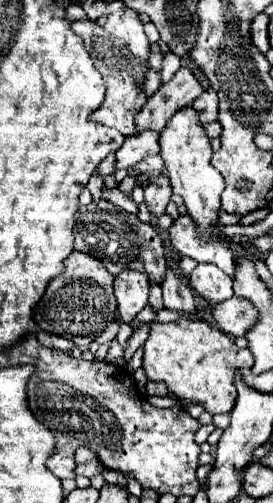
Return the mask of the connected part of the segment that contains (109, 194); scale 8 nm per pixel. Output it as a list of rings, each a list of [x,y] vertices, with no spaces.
[[[115,185],[113,189],[103,187],[103,189],[101,189],[101,199],[111,201],[115,207],[125,209],[125,211],[129,211],[129,213],[133,213],[133,215],[139,213],[139,205],[133,201],[133,197],[131,197],[129,193],[123,193],[123,191],[119,189],[119,185]]]

